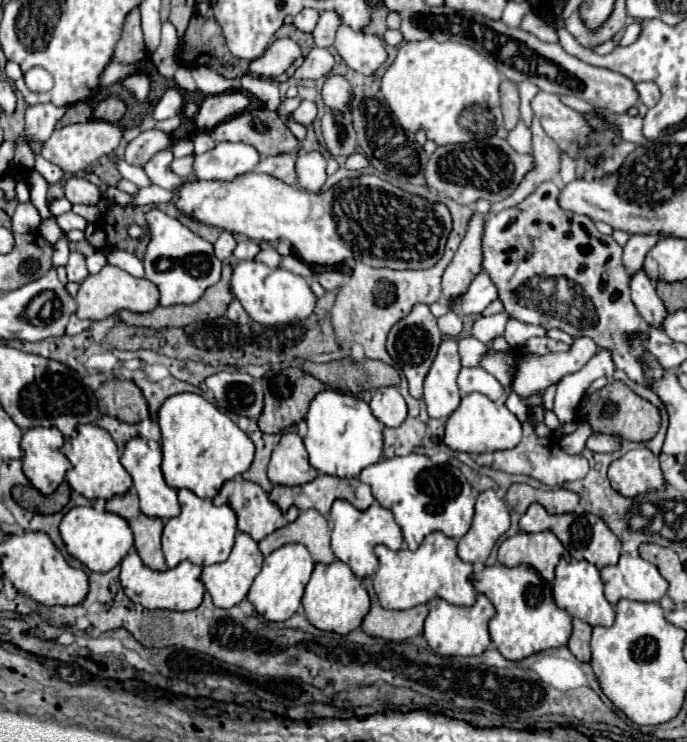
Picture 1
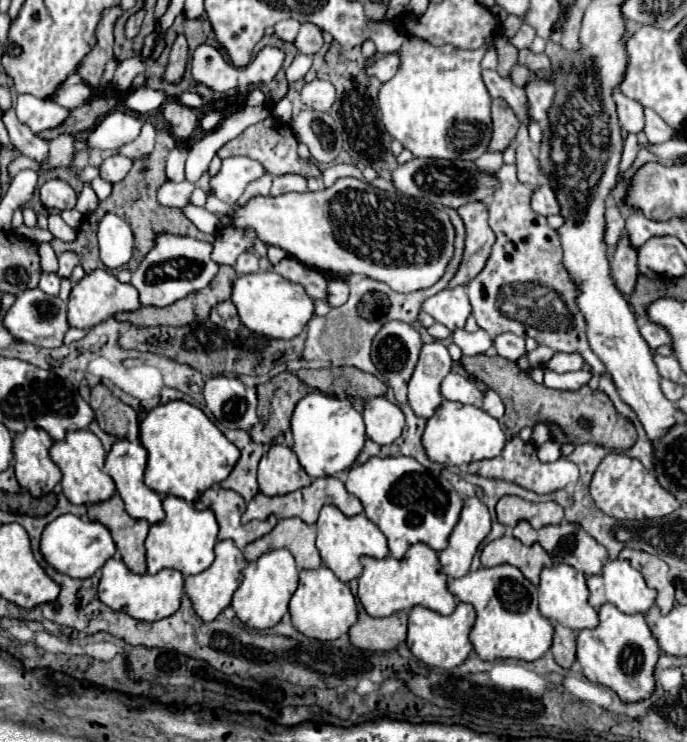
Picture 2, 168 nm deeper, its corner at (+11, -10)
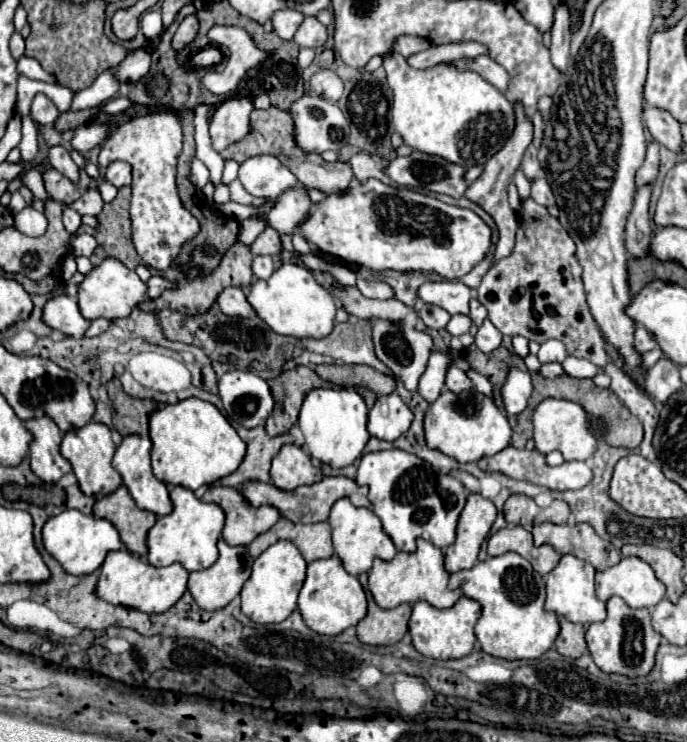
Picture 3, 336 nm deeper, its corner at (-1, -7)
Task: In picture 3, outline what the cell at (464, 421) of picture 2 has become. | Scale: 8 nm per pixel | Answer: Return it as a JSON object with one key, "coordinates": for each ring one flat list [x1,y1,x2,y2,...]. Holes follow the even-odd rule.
{"coordinates":[[448,389,426,411,424,431,430,449,438,449,444,455,456,459,458,463,470,463,470,461,476,463,482,457,496,455,498,451,510,445,512,435,506,415,500,413,500,409,494,405,492,399,484,397,480,409,468,415,468,393,452,393]]}

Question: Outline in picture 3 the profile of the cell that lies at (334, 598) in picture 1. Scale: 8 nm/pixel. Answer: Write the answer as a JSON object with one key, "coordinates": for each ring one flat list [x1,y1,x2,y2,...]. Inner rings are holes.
{"coordinates":[[332,555,330,559,320,559,308,565,304,587,298,595,298,609,302,613,304,623,322,635,340,635,348,627,358,625,360,619,366,617,366,595,358,581,358,577,350,575,344,567,338,555]]}

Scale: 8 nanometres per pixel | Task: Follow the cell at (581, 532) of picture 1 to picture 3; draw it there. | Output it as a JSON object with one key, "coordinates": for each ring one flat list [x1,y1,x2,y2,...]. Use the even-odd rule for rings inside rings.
{"coordinates":[[540,523,532,529,532,535,536,545,548,543,560,555,574,555,582,561,588,561,596,571,604,571,622,559,620,551,610,541,602,539,588,523]]}

